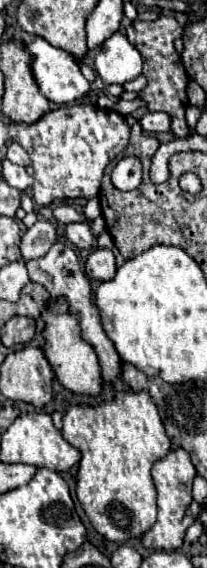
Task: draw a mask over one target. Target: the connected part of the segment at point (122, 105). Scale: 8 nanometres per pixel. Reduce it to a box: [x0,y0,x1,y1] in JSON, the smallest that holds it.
[113,99,145,116]

